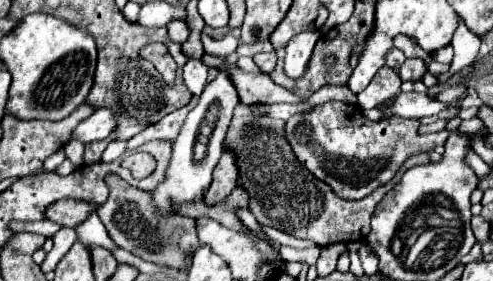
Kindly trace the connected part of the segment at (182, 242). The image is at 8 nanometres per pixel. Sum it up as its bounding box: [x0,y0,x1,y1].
[96,175,198,265]

